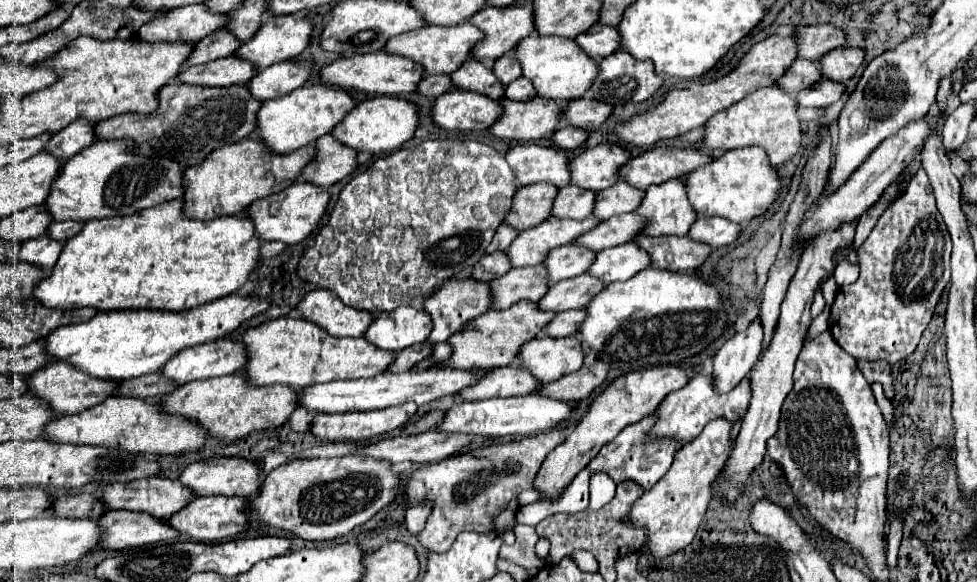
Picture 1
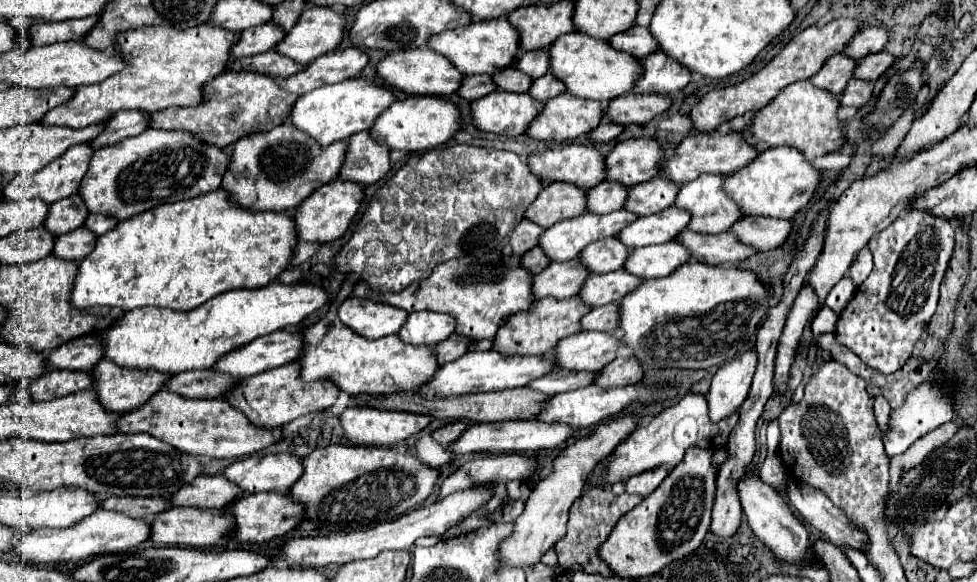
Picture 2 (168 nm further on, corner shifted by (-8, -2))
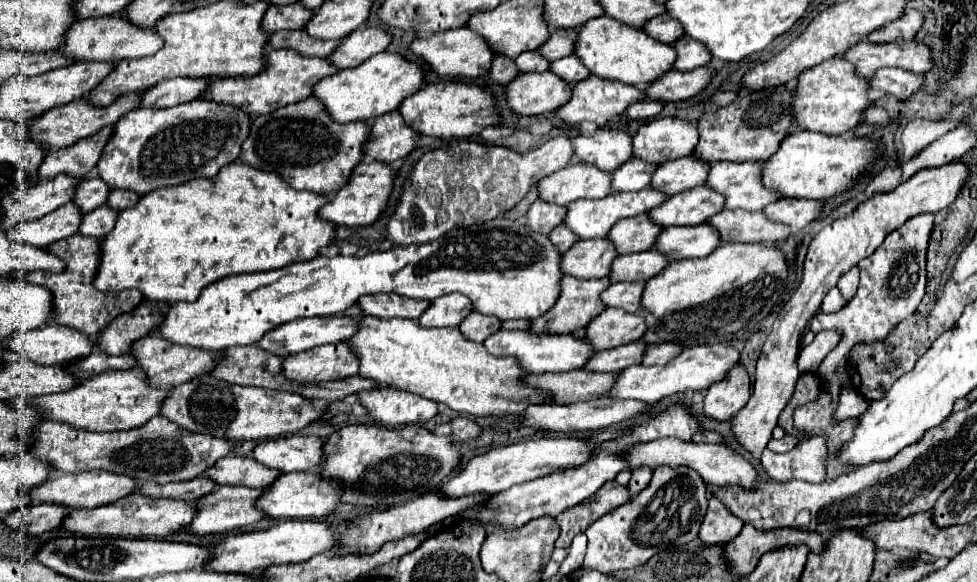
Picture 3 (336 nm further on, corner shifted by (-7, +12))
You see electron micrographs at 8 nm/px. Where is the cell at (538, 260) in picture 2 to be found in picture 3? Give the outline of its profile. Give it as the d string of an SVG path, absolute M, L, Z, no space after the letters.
M559 225L559 229L553 229L553 231L549 233L549 237L551 237L553 245L557 245L557 249L559 249L561 253L565 253L567 249L571 249L571 245L579 239L567 225Z

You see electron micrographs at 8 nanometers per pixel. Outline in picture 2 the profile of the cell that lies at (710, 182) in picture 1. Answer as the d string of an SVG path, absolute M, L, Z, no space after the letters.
M772 147L760 151L758 157L746 167L734 171L732 175L724 175L722 187L740 211L744 211L744 215L792 219L802 207L806 207L818 181L820 173L804 159L800 151L794 151L792 147Z

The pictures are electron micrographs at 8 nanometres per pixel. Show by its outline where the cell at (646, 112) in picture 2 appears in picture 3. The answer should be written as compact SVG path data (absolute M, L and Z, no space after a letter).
M697 67L687 73L673 69L665 73L661 79L657 79L655 83L651 83L645 95L647 99L659 99L659 101L691 99L709 85L713 75L715 75L713 67Z

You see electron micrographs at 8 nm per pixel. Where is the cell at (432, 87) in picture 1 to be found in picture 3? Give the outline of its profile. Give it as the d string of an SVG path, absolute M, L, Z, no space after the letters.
M497 55L497 57L493 59L493 67L491 67L491 71L489 71L489 75L493 77L493 81L497 81L497 83L501 83L501 85L511 83L519 73L521 73L521 71L517 69L515 59L505 57L505 55Z

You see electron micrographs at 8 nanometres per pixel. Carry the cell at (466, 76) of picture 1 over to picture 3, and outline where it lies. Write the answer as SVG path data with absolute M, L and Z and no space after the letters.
M525 51L521 53L517 59L517 67L521 69L521 73L529 73L529 71L547 71L551 61L545 59L539 51Z

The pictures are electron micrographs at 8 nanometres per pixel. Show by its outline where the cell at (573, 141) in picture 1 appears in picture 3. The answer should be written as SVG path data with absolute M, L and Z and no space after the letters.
M645 99L641 103L635 103L631 105L631 109L627 111L627 117L629 119L649 119L649 117L657 117L663 109L663 101L651 101L651 99Z

